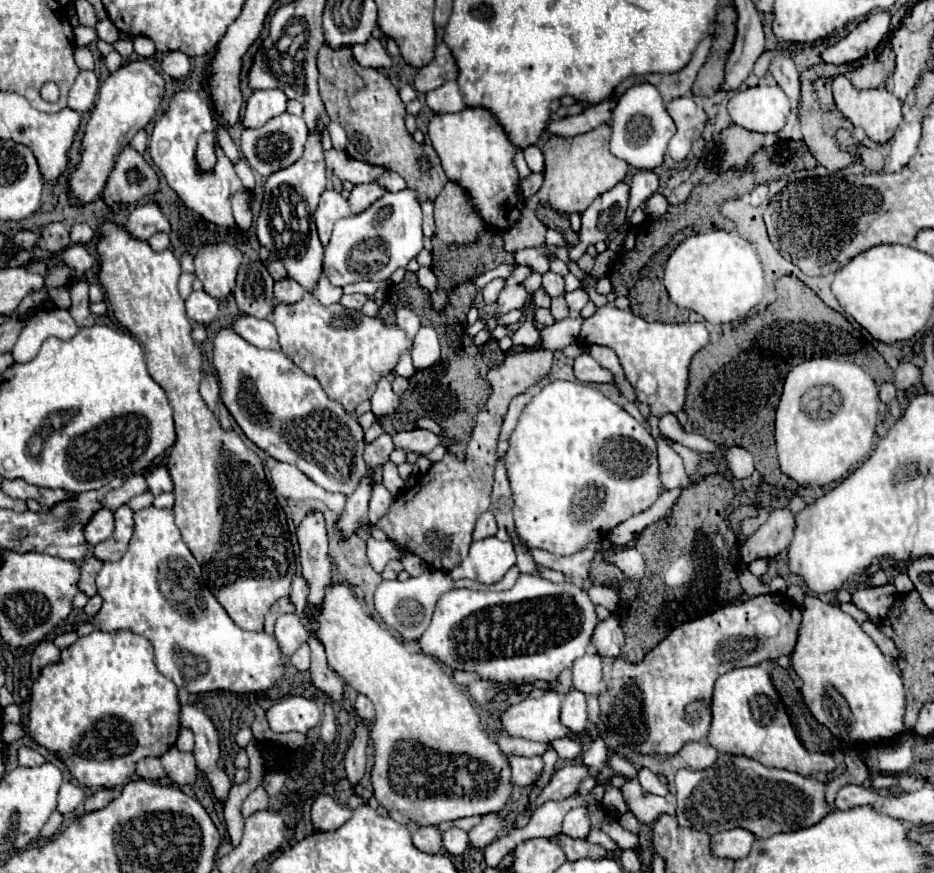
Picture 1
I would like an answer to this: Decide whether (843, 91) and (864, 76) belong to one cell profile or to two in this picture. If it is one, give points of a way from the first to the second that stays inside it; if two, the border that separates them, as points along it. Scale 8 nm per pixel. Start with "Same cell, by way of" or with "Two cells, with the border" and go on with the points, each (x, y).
Two cells, with the border (848, 74), (850, 82), (860, 90), (874, 89), (886, 86)

